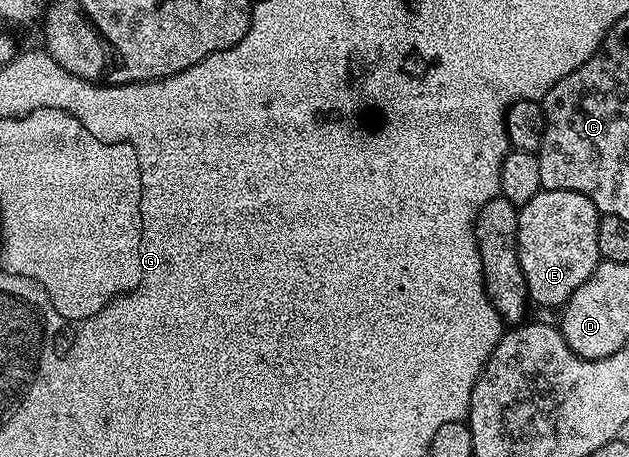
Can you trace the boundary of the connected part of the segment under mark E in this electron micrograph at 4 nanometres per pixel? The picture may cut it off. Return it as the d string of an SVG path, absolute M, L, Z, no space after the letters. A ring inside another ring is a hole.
M543 190L518 210L518 253L531 301L557 309L588 282L600 263L598 222L600 213L584 194L572 190Z

